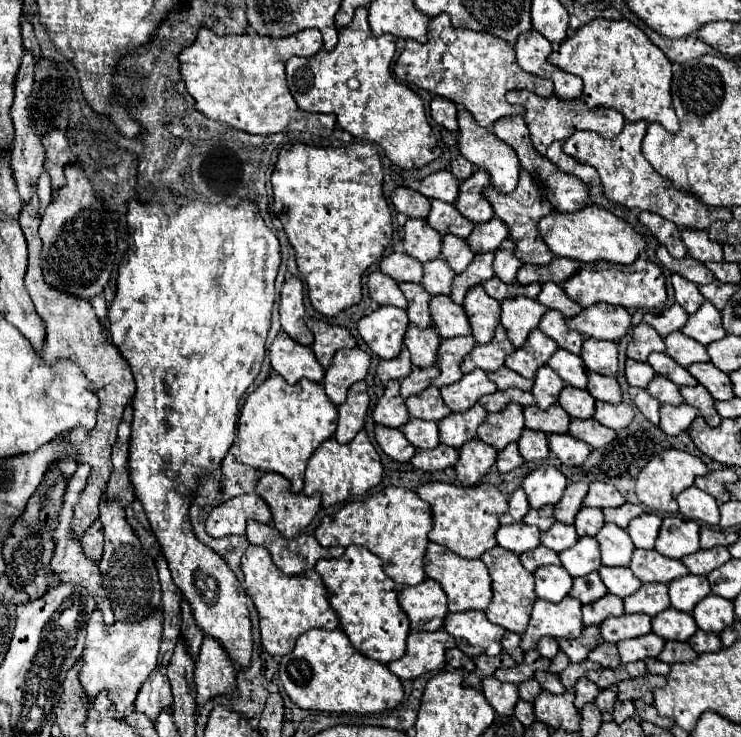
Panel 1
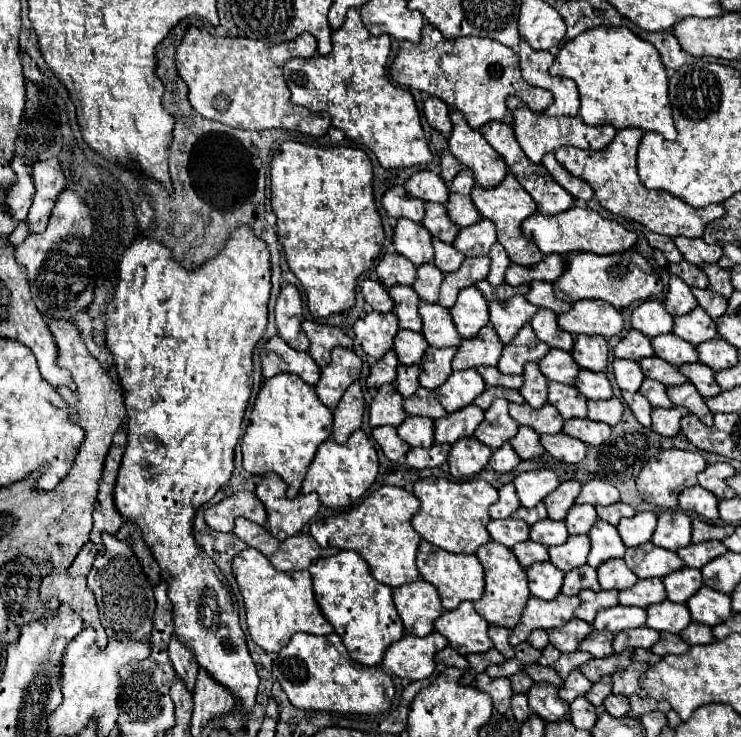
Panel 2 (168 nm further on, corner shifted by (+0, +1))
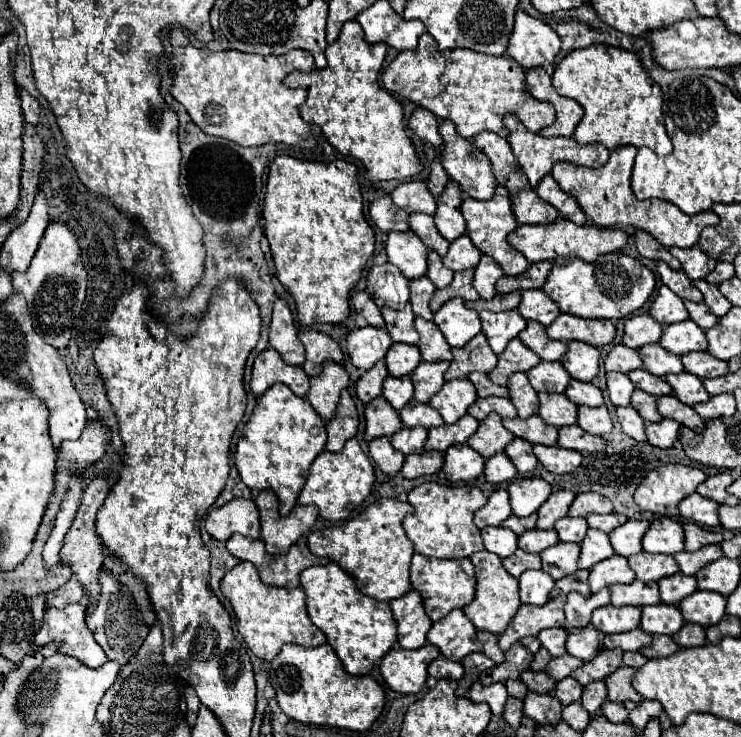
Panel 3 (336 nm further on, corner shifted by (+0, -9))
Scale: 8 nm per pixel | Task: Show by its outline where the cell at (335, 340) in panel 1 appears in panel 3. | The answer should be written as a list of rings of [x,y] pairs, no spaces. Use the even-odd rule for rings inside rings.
[[[304,330],[298,334],[298,338],[302,340],[302,344],[306,348],[306,360],[302,364],[302,370],[308,376],[320,374],[324,360],[334,360],[336,364],[342,364],[344,356],[334,338],[322,334],[322,332],[316,332],[316,330]]]

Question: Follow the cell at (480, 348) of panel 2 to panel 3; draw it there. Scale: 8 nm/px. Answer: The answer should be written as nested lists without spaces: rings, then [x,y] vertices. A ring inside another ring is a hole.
[[[484,334],[474,336],[466,346],[452,348],[452,362],[444,374],[444,380],[466,378],[470,372],[492,372],[496,368],[496,354],[490,350]]]

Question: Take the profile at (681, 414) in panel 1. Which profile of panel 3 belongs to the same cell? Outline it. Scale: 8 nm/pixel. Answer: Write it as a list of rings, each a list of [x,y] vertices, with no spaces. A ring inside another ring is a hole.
[[[662,420],[656,424],[646,424],[646,438],[656,448],[672,448],[678,438],[680,424],[674,420]]]

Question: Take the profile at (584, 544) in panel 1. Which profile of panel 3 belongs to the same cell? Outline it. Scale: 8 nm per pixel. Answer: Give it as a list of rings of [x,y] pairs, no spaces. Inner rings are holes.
[[[560,542],[558,546],[546,548],[540,552],[542,558],[542,570],[546,574],[550,574],[554,580],[566,576],[566,574],[574,574],[576,572],[576,562],[580,556],[580,546],[578,544],[564,544]]]

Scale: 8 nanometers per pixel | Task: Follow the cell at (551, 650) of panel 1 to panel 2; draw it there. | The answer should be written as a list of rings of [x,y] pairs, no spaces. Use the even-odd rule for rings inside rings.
[[[534,630],[534,632],[530,634],[528,642],[530,642],[534,648],[538,648],[538,650],[544,650],[544,648],[548,646],[548,634],[546,634],[544,630]]]

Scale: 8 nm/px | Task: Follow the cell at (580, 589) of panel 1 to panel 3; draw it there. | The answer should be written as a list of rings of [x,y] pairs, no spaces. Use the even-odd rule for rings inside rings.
[[[576,570],[576,574],[564,576],[560,580],[556,580],[556,588],[564,594],[568,592],[580,592],[582,596],[590,596],[590,588],[588,588],[588,570]]]

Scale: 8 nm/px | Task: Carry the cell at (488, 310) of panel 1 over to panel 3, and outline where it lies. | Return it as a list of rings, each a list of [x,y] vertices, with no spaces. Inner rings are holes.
[[[452,298],[444,306],[440,306],[440,310],[434,312],[434,324],[440,328],[452,348],[464,346],[482,330],[478,312],[466,308],[464,300],[460,298]]]

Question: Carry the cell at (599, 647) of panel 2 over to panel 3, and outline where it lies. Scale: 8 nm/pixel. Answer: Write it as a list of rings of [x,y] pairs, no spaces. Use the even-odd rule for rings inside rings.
[[[592,624],[584,626],[580,630],[568,630],[568,642],[566,642],[566,650],[568,654],[590,662],[602,648],[602,640],[604,640],[604,632],[596,630]]]

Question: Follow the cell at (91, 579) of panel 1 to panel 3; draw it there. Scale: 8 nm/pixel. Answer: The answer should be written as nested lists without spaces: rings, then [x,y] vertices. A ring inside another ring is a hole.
[[[70,604],[64,610],[48,608],[40,632],[34,636],[36,646],[46,646],[48,642],[58,642],[64,654],[78,658],[88,668],[100,668],[108,658],[84,622],[84,606]]]

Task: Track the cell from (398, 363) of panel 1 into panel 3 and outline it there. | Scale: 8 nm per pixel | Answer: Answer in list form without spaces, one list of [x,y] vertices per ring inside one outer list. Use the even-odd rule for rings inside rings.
[[[378,362],[370,370],[366,370],[360,376],[360,380],[356,382],[356,396],[358,396],[358,400],[368,404],[374,398],[378,398],[382,394],[382,382],[384,382],[386,376],[388,376],[388,370],[386,370],[384,362]]]

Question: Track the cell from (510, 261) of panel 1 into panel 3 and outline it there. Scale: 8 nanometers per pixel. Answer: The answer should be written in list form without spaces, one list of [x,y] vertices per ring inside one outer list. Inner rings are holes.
[[[482,256],[480,262],[478,262],[478,266],[474,268],[474,282],[472,282],[474,288],[478,290],[480,298],[488,300],[488,298],[492,298],[492,296],[496,294],[494,284],[496,284],[496,280],[498,280],[500,276],[504,276],[504,274],[502,274],[502,270],[498,268],[498,264],[496,264],[492,258]]]

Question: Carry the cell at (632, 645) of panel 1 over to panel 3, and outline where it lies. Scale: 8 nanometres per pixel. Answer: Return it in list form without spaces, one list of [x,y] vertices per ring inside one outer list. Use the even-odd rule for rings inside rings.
[[[636,628],[636,630],[632,630],[632,632],[606,634],[602,644],[604,644],[604,648],[608,648],[608,650],[620,648],[620,650],[636,652],[636,650],[640,650],[642,646],[648,646],[648,642],[652,642],[652,636],[650,636],[650,634],[644,634],[644,630]]]

